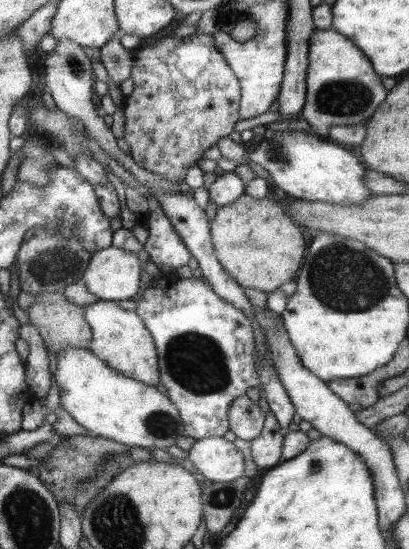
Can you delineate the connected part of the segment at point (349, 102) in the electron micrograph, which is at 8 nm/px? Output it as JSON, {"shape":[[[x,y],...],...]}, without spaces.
{"shape":[[[333,27],[330,29],[315,29],[309,41],[309,67],[306,77],[306,95],[304,116],[316,135],[329,136],[329,129],[336,125],[354,125],[362,119],[372,117],[372,113],[378,109],[380,101],[388,95],[388,91],[382,87],[380,75],[374,73],[374,67],[370,65],[369,56],[365,54],[348,36],[342,35]]]}

